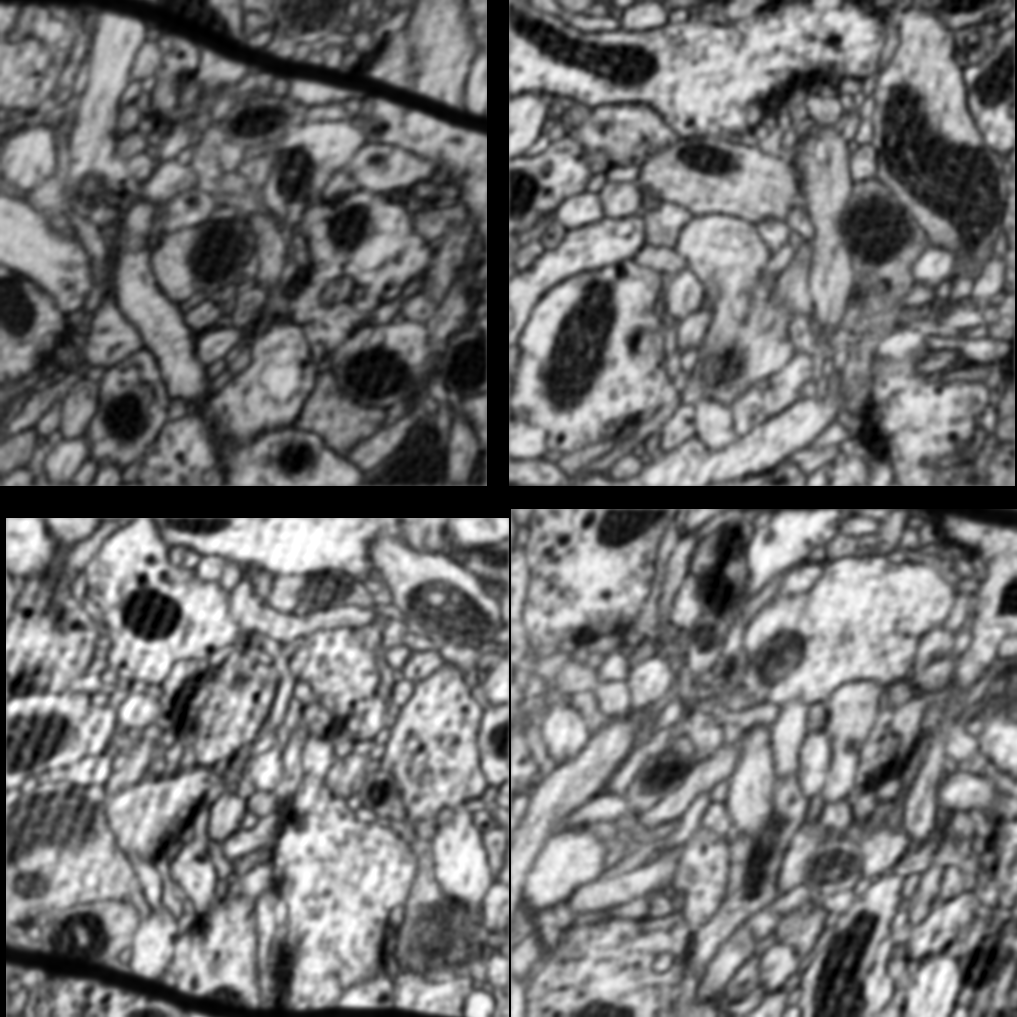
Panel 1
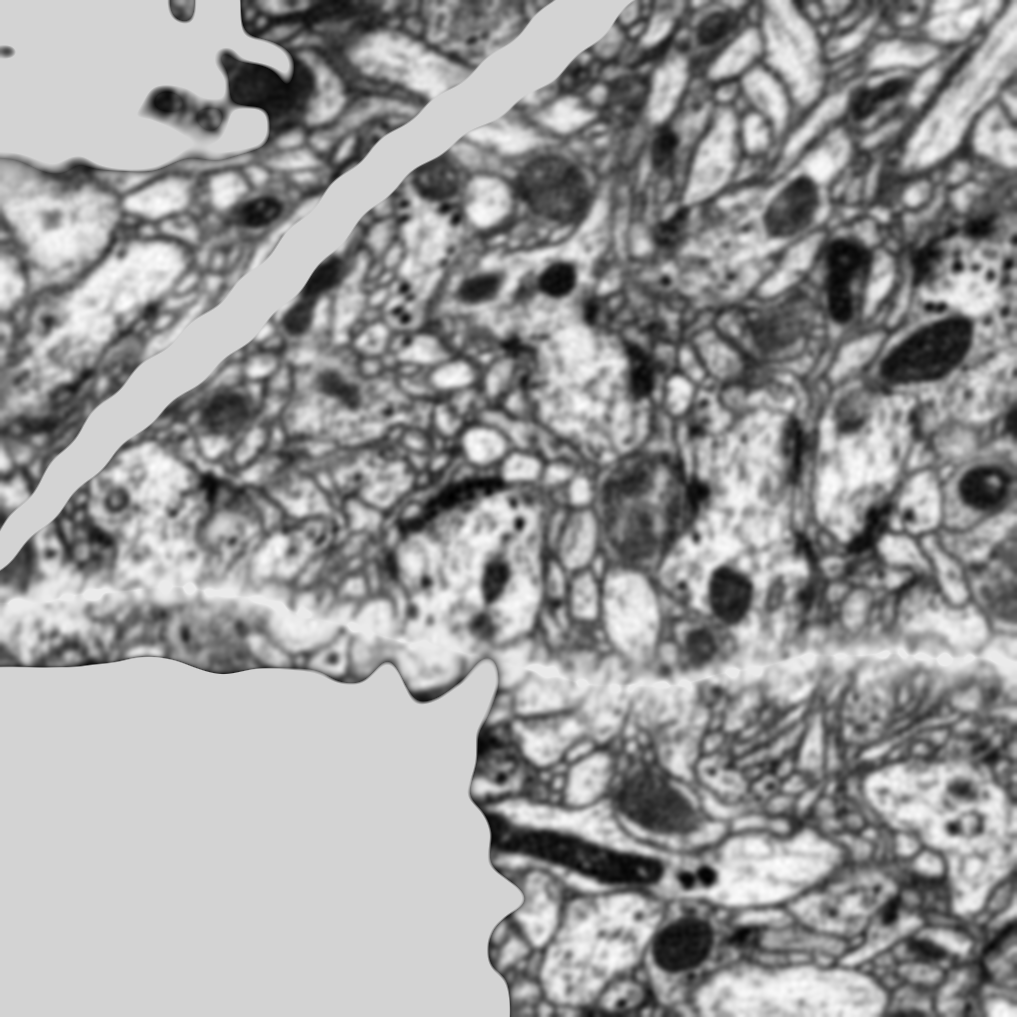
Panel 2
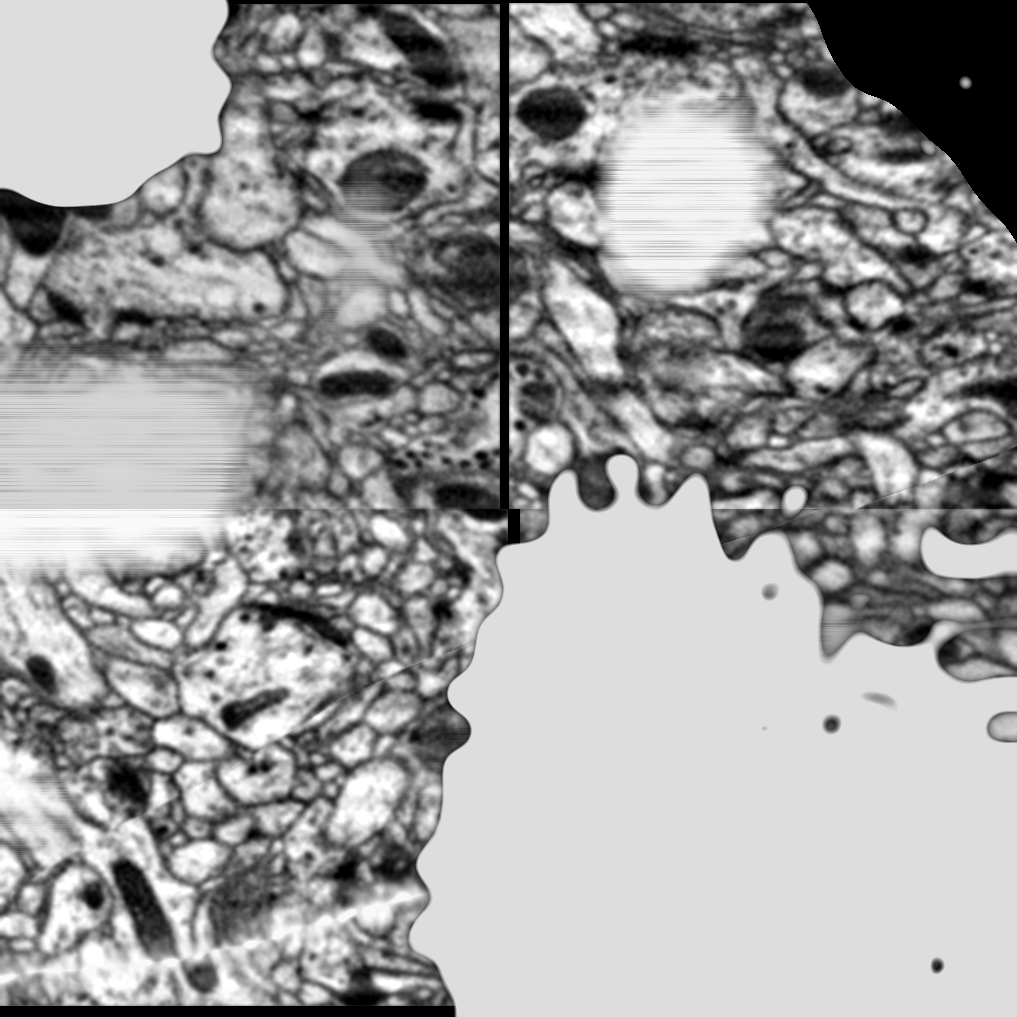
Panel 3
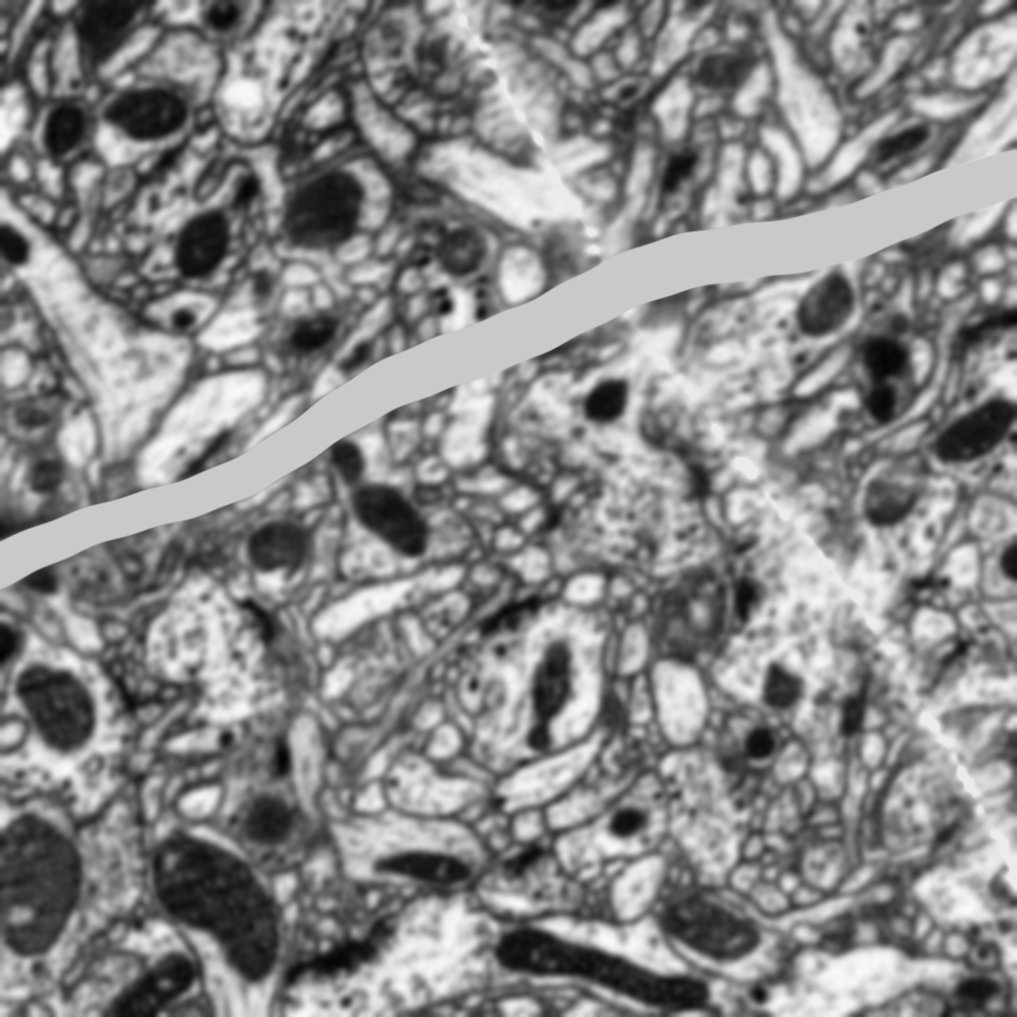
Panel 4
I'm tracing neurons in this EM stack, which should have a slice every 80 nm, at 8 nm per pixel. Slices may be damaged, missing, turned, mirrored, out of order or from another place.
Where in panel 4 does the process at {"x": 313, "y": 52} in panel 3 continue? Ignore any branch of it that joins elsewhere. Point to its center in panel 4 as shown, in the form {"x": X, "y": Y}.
{"x": 52, "y": 178}

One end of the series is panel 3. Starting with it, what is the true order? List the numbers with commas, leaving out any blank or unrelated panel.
3, 2, 4, 1

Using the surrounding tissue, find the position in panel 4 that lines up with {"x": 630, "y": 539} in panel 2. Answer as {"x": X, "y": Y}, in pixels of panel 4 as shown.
{"x": 681, "y": 642}

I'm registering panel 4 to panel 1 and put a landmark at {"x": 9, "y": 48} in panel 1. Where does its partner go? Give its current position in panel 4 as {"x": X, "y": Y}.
{"x": 575, "y": 422}

